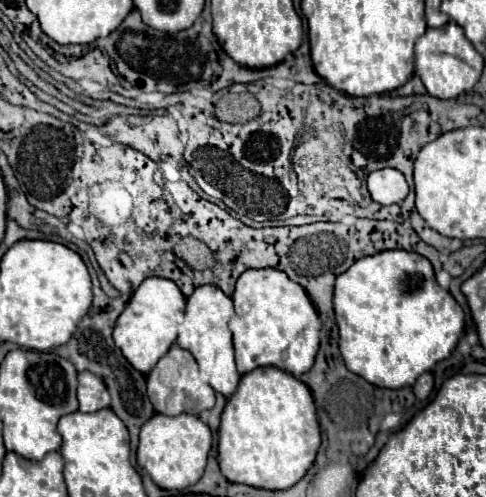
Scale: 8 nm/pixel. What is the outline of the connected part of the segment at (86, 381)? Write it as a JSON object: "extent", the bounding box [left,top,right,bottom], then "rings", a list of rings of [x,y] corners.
{"extent":[78,372,110,412],"rings":[[[92,372],[78,374],[78,402],[80,412],[96,412],[110,406],[110,394],[104,382]]]}

